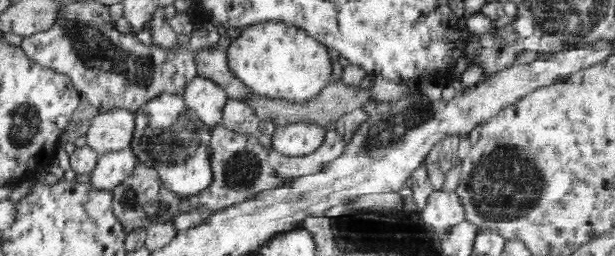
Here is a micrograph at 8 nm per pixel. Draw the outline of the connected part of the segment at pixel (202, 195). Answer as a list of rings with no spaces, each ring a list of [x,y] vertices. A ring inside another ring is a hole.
[[[223,123],[211,128],[210,161],[213,171],[213,184],[206,191],[199,192],[190,199],[181,199],[180,212],[189,212],[195,208],[205,208],[217,212],[231,205],[242,203],[254,197],[259,191],[277,188],[291,182],[300,176],[319,172],[325,163],[335,160],[343,150],[349,137],[341,136],[334,123],[324,126],[327,130],[327,140],[319,149],[307,156],[290,157],[272,148],[266,148],[259,142],[259,133],[238,133]]]

